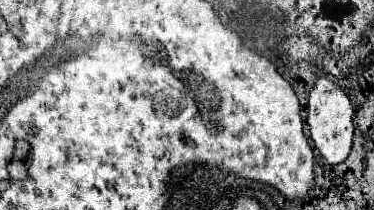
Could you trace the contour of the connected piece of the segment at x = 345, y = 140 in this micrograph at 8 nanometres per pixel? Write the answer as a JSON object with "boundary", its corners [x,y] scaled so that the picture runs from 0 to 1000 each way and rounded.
{"boundary":[[[850,357],[840,424],[829,433],[824,462],[824,557],[818,586],[829,595],[829,662],[845,690],[845,710],[856,719],[856,738],[866,748],[872,776],[882,786],[904,786],[914,776],[941,700],[941,633],[947,633],[947,586],[941,586],[941,490],[936,471],[920,452],[920,433],[882,386],[866,357]]]}

